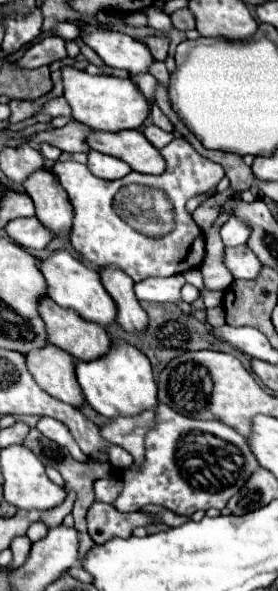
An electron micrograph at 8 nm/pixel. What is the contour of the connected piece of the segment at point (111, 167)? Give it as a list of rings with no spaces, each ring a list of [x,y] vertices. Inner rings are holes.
[[[90,151],[88,155],[88,169],[92,171],[92,175],[106,179],[106,181],[116,181],[122,179],[124,175],[128,175],[132,169],[128,163],[116,159],[116,157],[108,157],[100,151]]]

